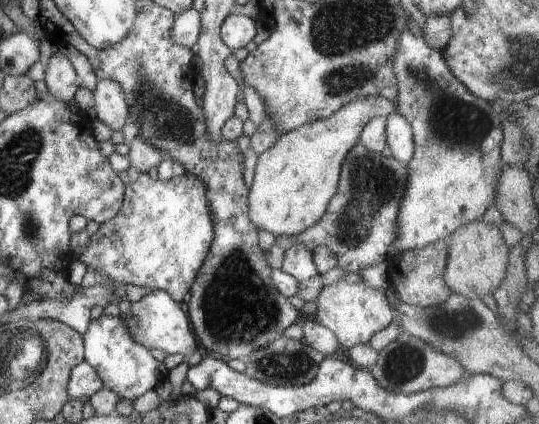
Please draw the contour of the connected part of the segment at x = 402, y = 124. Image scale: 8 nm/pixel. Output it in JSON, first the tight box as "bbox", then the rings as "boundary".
{"bbox":[386,113,415,166],"boundary":[[[390,113],[386,118],[386,142],[392,150],[391,156],[406,166],[415,151],[412,124],[398,113]]]}

